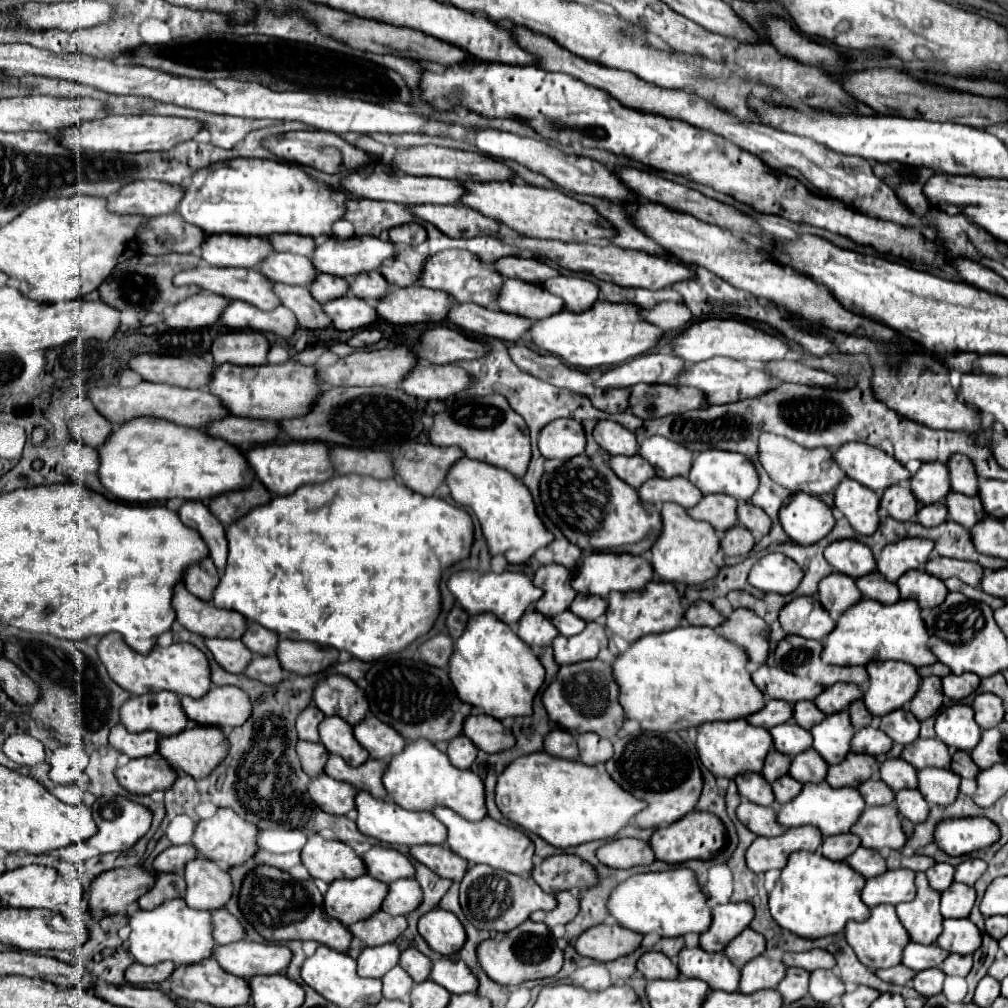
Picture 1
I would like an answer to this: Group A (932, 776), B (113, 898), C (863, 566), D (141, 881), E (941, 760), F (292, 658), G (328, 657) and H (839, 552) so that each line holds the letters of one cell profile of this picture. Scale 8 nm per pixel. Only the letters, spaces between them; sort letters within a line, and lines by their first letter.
A
B D
C H
E
F G

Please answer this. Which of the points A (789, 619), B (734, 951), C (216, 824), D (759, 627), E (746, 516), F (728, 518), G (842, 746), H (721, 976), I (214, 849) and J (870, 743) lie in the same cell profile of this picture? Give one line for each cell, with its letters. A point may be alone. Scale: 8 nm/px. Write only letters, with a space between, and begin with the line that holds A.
A
B
C I
D
E
F
G
H
J

